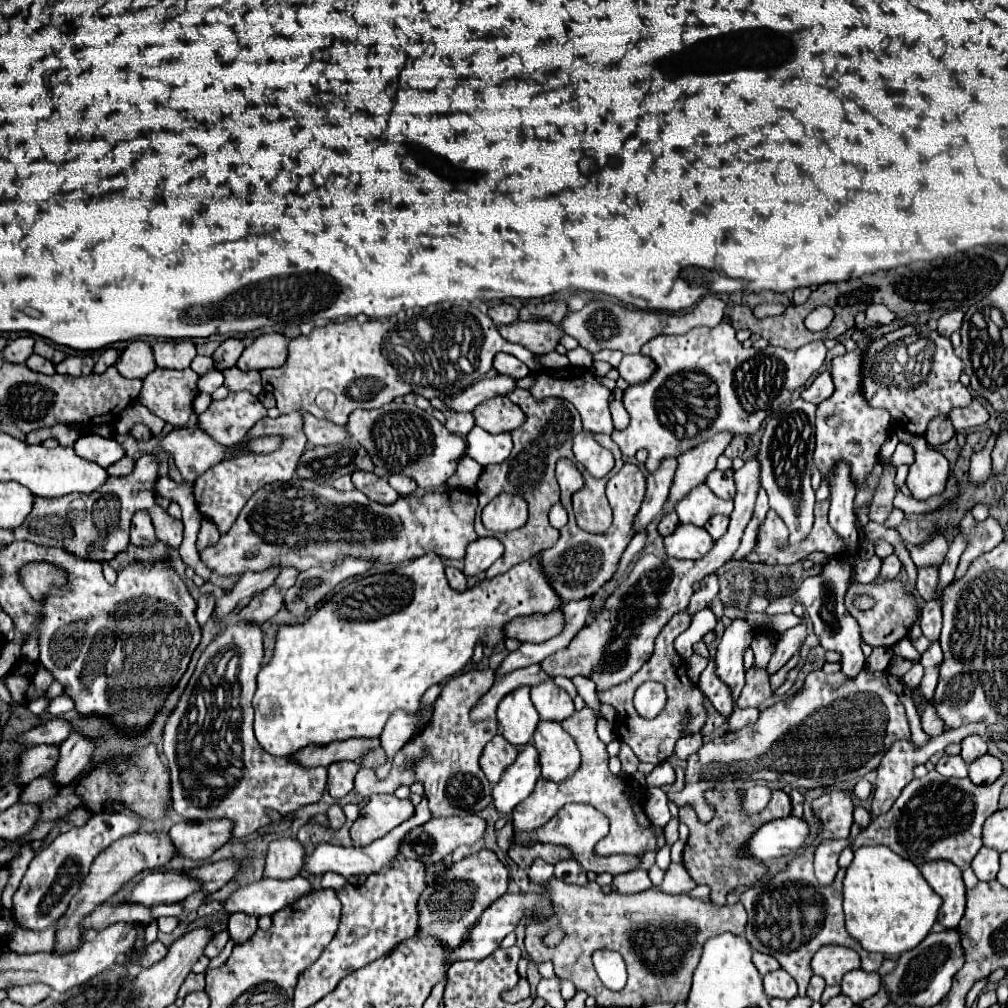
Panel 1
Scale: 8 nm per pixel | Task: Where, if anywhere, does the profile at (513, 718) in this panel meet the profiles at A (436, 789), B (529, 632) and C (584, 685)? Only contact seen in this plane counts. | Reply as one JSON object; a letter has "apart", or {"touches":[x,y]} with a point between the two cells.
{"A":{"touches":[497,725]},"B":"apart","C":"apart"}

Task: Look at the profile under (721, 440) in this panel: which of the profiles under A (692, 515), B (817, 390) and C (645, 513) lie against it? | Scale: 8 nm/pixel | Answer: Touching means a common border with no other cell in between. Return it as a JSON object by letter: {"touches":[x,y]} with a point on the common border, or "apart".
{"A":{"touches":[688,492]},"B":"apart","C":{"touches":[672,478]}}

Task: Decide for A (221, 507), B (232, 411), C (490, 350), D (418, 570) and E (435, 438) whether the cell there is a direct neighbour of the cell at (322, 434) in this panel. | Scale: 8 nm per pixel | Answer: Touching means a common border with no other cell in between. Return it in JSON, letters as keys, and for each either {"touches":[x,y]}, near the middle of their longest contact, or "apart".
{"A":{"touches":[303,424]},"B":"apart","C":{"touches":[322,418]},"D":"apart","E":{"touches":[347,432]}}

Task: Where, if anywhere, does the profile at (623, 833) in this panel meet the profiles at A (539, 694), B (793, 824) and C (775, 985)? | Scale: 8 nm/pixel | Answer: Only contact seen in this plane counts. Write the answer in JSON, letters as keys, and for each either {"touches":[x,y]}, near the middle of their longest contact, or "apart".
{"A":{"touches":[567,717]},"B":"apart","C":"apart"}

